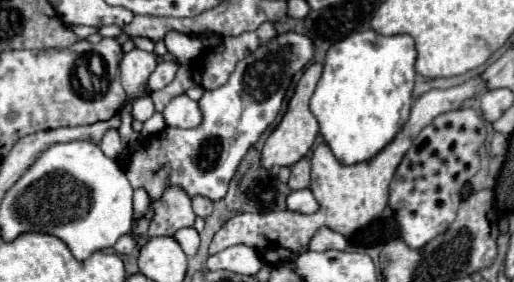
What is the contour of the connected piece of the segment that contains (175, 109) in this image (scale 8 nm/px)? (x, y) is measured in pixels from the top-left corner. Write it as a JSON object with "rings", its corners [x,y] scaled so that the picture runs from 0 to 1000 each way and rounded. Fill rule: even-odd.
{"rings":[[[366,337],[339,344],[323,387],[315,394],[323,443],[350,450],[350,457],[377,457],[393,436],[393,394],[381,358],[374,358]]]}

